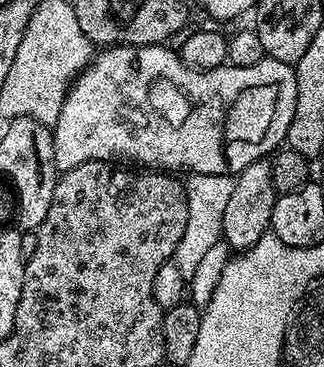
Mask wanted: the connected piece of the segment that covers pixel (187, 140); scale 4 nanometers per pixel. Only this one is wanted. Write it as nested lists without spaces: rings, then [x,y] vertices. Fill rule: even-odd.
[[[164,44],[159,46],[109,46],[101,49],[91,59],[90,65],[75,75],[74,81],[68,87],[68,95],[64,97],[62,112],[58,112],[58,120],[55,126],[51,127],[57,171],[63,172],[92,160],[88,154],[92,156],[94,154],[108,154],[112,160],[123,160],[128,164],[134,158],[140,158],[140,168],[155,168],[160,172],[184,170],[183,172],[194,174],[231,174],[235,176],[242,173],[250,164],[265,159],[285,145],[290,120],[294,120],[296,97],[298,96],[296,71],[291,65],[274,64],[271,58],[265,56],[258,64],[250,64],[249,66],[225,64],[213,70],[193,70],[192,67],[184,64],[175,49],[167,50],[168,48]]]

